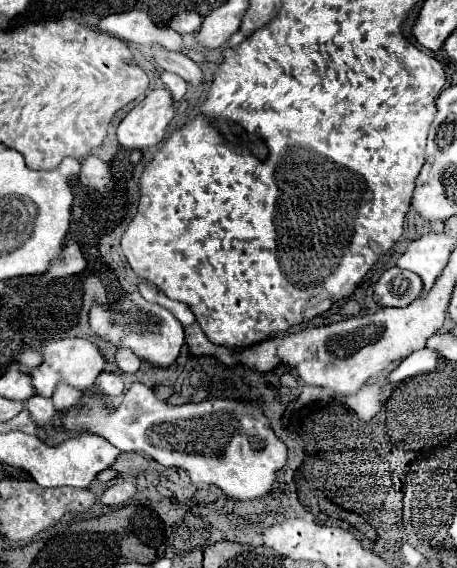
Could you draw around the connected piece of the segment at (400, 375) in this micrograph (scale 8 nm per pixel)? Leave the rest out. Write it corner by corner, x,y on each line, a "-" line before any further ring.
423,348
419,352
413,352
411,356
407,356
391,374
389,374
389,382
395,386
407,378
413,378
417,374
423,372
433,372
437,366
437,358
439,352
431,350
431,348

